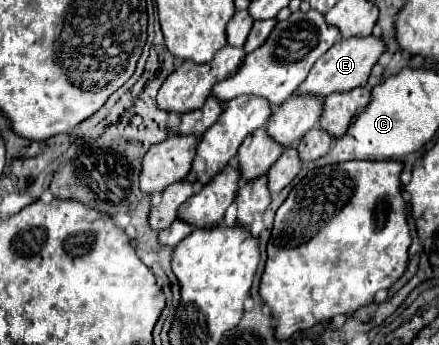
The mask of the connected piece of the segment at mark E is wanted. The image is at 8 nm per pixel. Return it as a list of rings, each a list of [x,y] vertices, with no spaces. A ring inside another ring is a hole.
[[[366,36],[366,38],[342,38],[336,42],[318,62],[312,66],[308,78],[296,90],[296,94],[314,94],[314,96],[328,96],[332,92],[346,92],[356,86],[364,86],[372,66],[384,54],[386,42],[380,36]]]

